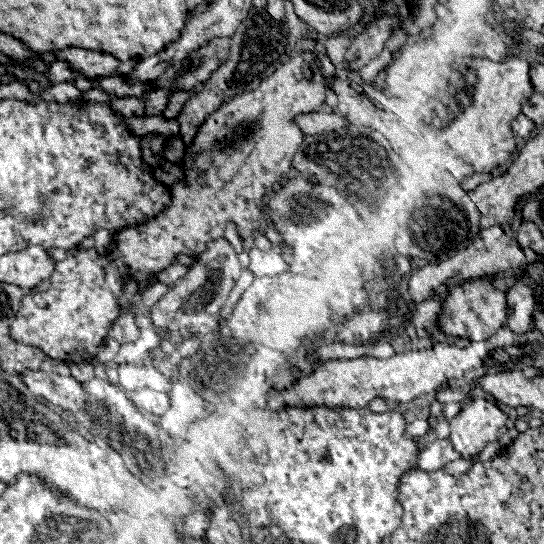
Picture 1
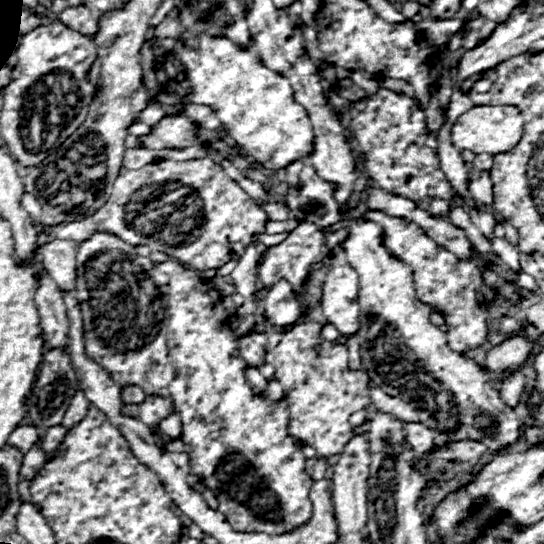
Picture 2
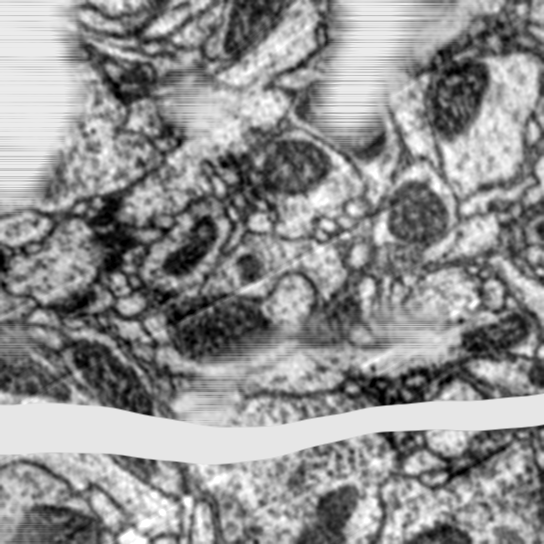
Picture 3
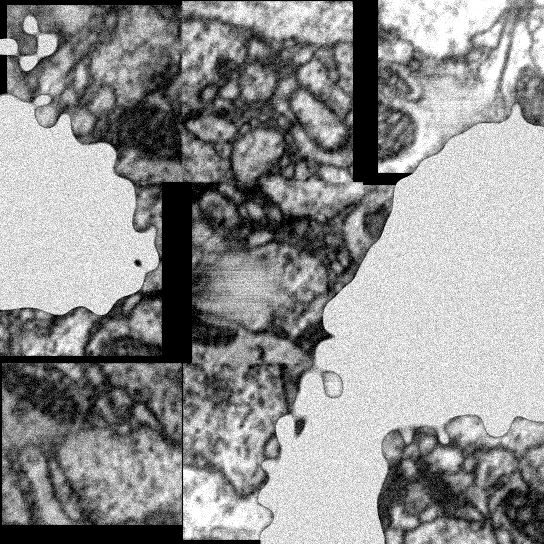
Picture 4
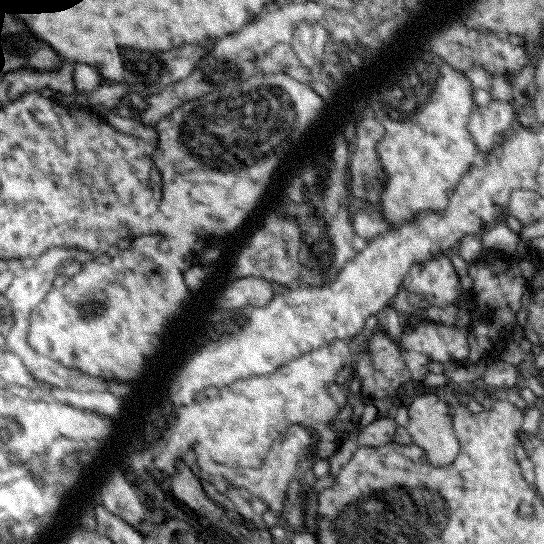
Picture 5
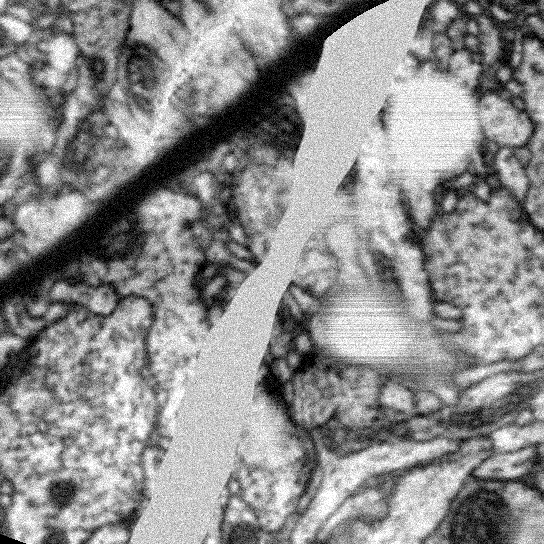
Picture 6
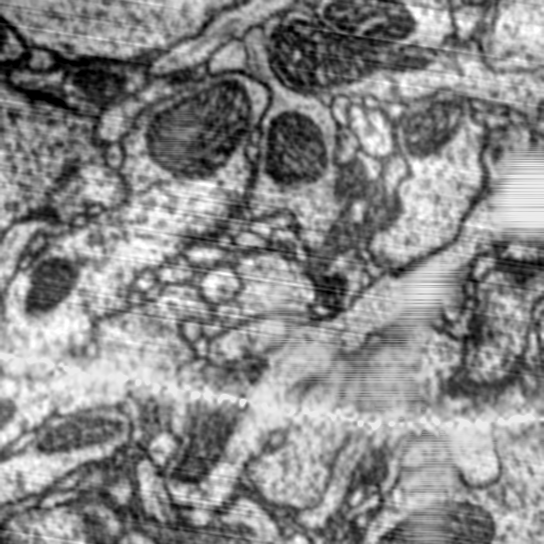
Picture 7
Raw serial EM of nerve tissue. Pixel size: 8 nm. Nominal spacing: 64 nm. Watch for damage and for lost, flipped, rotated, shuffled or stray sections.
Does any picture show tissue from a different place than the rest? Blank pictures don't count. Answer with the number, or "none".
none

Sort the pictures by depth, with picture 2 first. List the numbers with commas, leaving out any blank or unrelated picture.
2, 7, 5, 4, 6, 1, 3

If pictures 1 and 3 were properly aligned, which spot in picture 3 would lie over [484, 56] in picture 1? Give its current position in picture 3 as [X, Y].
[494, 58]

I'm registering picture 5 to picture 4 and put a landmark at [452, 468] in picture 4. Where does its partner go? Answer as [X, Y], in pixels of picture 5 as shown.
[503, 246]

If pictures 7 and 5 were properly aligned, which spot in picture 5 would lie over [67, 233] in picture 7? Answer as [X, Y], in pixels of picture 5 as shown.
[107, 256]

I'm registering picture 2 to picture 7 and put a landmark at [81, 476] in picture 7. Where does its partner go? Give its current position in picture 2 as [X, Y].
[426, 514]

